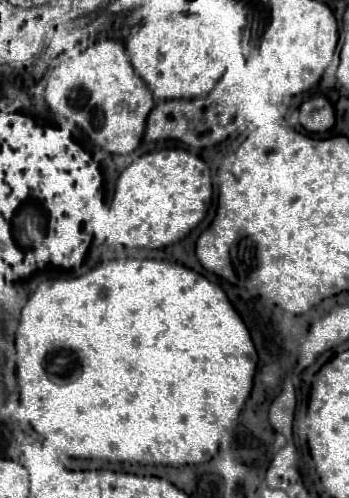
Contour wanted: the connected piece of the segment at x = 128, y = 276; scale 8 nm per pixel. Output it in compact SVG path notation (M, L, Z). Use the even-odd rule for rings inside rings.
M112 259L98 265L86 275L74 279L50 279L42 281L34 295L22 309L20 325L16 329L16 377L22 401L22 413L28 423L46 441L56 445L60 451L78 459L108 459L108 461L134 461L154 465L194 465L210 461L218 451L218 441L224 431L230 431L238 423L238 415L250 397L252 377L256 371L256 349L250 333L228 301L226 293L208 281L204 275L170 261L154 259Z

